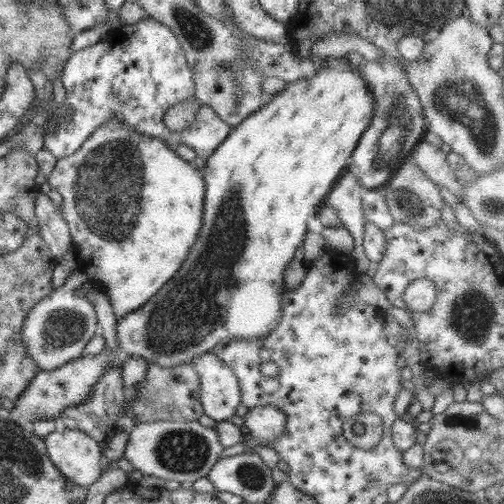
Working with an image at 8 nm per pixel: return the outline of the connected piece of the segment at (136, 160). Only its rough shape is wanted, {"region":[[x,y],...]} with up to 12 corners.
{"region":[[111,118],[47,176],[116,319],[178,272],[206,183]]}

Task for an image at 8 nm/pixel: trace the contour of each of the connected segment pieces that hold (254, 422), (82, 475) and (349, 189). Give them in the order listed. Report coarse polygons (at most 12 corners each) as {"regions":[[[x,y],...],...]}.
{"regions":[[[268,405],[250,408],[243,428],[258,442],[284,432],[287,417]],[[81,430],[43,439],[54,466],[76,486],[104,475],[99,444]],[[348,169],[325,196],[323,204],[337,213],[341,226],[354,238],[358,272],[373,264],[363,246],[364,219],[360,186]]]}

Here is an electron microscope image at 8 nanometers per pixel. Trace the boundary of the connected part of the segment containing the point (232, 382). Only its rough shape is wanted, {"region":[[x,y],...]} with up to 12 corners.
{"region":[[209,351],[193,358],[203,413],[230,421],[241,405],[232,369]]}

